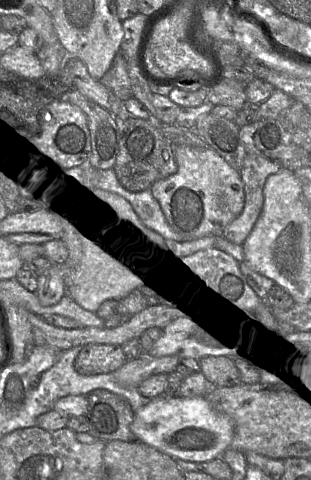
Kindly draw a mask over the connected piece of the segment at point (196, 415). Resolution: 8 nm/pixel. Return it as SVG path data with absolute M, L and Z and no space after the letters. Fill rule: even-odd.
M160 396L138 409L131 431L141 441L174 458L191 462L207 462L222 456L230 448L234 424L229 416L216 411L204 396L182 398Z

